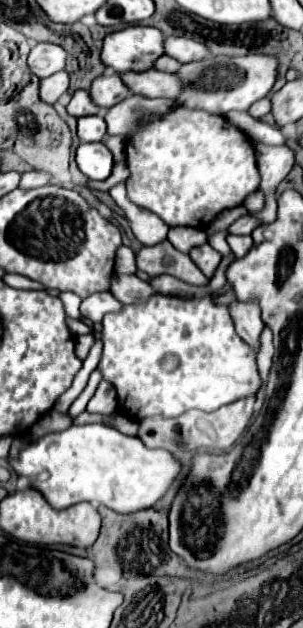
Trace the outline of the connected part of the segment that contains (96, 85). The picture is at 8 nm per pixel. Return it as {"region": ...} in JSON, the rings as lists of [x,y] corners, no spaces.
{"region":[[[101,75],[93,81],[89,93],[91,93],[91,99],[97,107],[109,109],[111,105],[117,105],[117,101],[123,101],[129,95],[129,89],[119,79],[119,75],[113,75],[113,77]]]}

